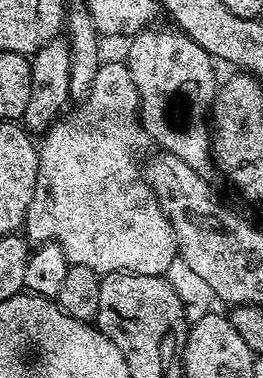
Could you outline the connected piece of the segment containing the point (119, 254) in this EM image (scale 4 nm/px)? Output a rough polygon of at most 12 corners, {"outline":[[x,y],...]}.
{"outline":[[105,60],[39,142],[24,217],[69,265],[165,276],[176,236],[136,162],[140,96]]}

